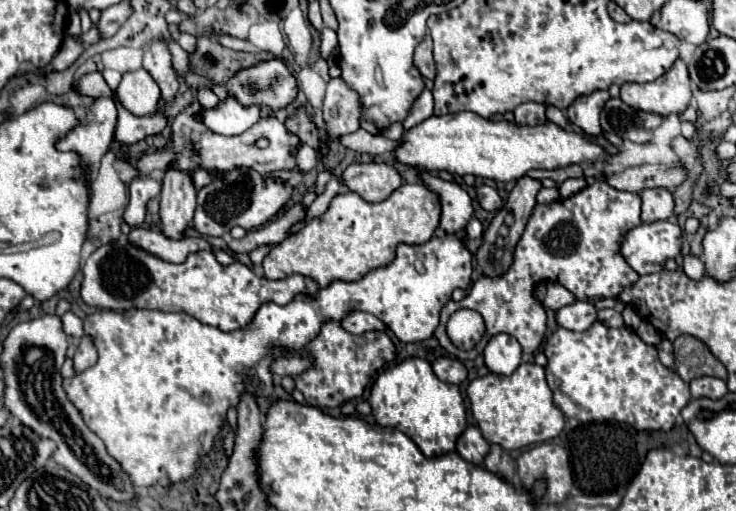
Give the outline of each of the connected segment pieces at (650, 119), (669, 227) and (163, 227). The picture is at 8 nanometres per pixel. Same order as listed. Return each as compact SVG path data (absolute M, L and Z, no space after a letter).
M609 99L601 111L601 127L607 133L615 133L621 139L629 139L635 143L647 143L661 121L663 117L631 109L623 105L621 99Z
M669 221L641 223L625 231L619 253L639 273L657 273L665 259L677 257L681 251L681 227Z
M169 169L163 175L163 191L161 191L161 211L157 229L167 239L183 239L185 229L193 221L195 213L195 187L191 183L191 175L185 171Z

